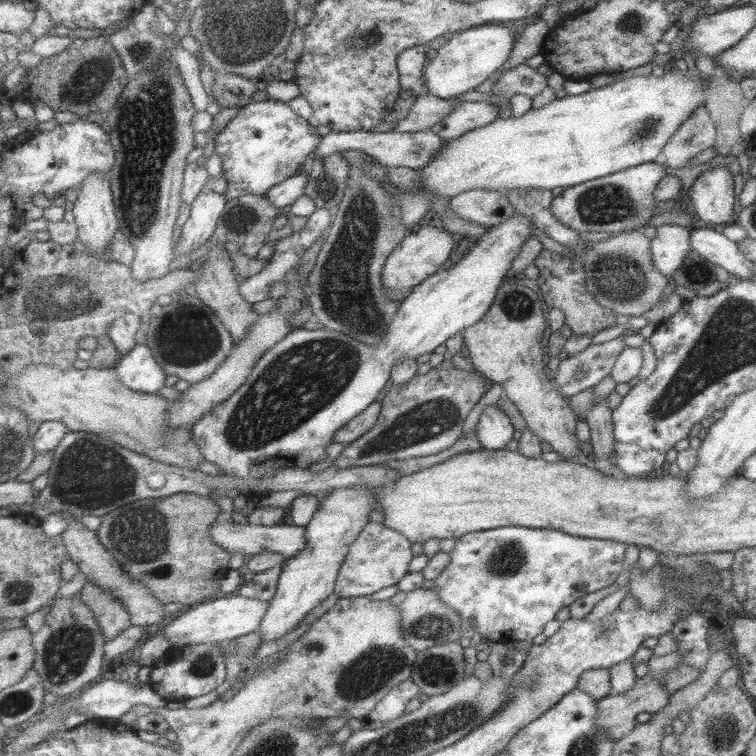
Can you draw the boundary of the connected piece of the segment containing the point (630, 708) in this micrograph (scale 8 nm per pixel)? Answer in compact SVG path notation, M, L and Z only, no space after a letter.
M671 652L661 656L651 656L646 662L648 674L645 677L637 679L634 686L624 694L610 694L596 702L598 708L597 726L613 743L618 742L627 732L630 732L635 726L635 717L639 713L655 714L661 711L668 704L668 696L660 684L660 676L664 672L674 670L681 664L683 654Z

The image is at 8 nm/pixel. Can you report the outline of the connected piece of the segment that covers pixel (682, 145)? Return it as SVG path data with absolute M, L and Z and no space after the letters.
M705 105L689 113L681 127L671 135L660 152L660 160L665 166L681 168L699 152L714 146L716 130Z

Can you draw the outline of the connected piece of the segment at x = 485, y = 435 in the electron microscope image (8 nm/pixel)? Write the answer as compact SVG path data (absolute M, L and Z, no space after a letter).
M496 403L489 405L481 413L476 435L481 443L481 448L505 449L507 444L513 440L513 434L515 434L515 426L513 426L511 418Z

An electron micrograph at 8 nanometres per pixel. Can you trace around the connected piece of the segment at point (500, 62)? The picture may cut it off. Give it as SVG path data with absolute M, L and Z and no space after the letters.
M492 23L456 33L437 50L436 57L426 65L424 81L428 92L452 100L460 94L475 90L511 58L513 44L517 40L513 29L511 26L507 28L505 23Z

